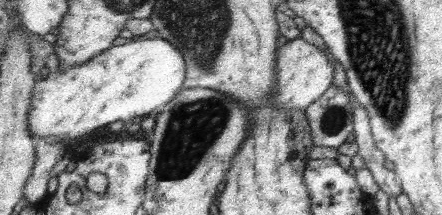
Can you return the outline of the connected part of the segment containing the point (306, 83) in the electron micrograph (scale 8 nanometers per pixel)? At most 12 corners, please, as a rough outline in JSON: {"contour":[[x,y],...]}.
{"contour":[[323,48],[278,49],[273,107],[306,111],[334,84]]}

